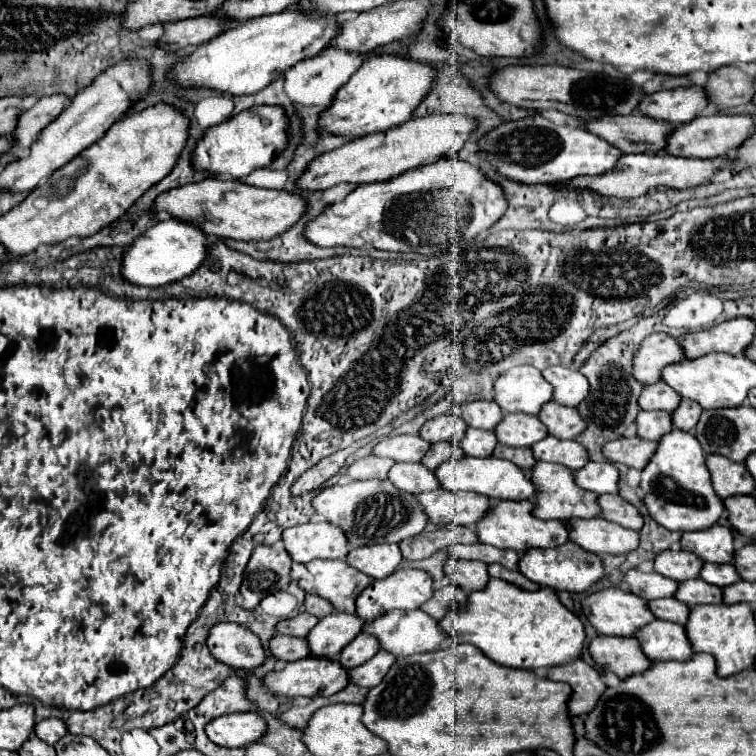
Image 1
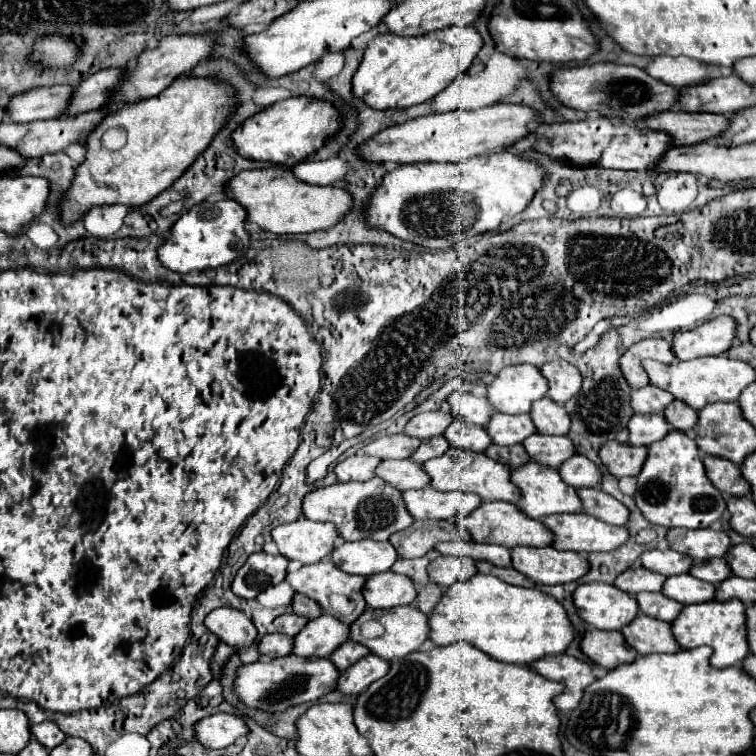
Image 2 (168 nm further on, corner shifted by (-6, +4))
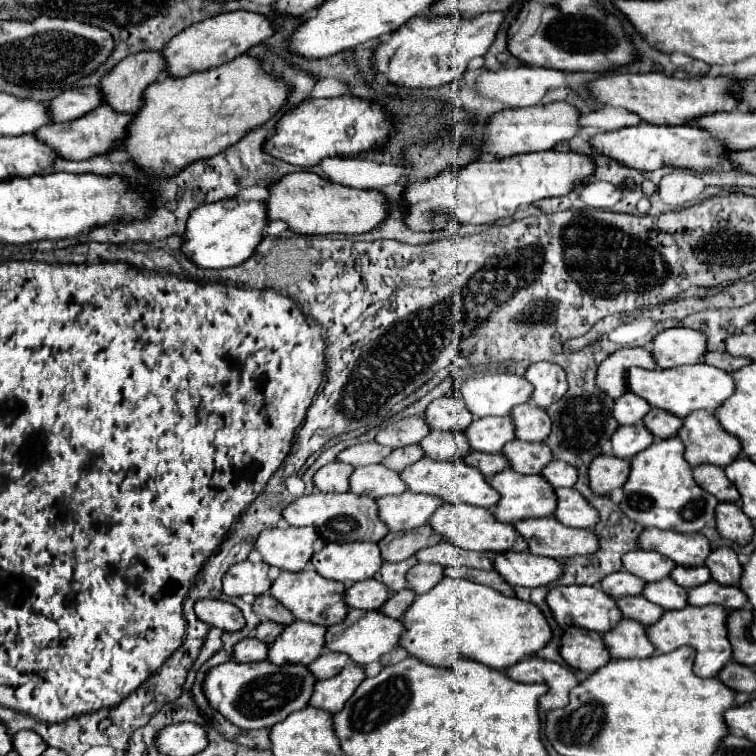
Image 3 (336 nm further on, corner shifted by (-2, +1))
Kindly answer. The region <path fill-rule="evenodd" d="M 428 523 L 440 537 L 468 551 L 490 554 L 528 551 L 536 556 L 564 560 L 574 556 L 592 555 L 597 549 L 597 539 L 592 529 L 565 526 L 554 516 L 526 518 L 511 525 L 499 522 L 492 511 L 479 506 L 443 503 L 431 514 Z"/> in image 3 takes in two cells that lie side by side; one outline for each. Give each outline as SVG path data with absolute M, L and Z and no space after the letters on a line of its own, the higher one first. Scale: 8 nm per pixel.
M443 503L429 518L429 527L440 537L462 550L486 552L490 554L502 552L524 552L526 543L516 533L514 526L499 522L492 511L472 504Z
M554 516L526 518L512 526L524 539L526 551L536 556L564 560L592 555L597 549L597 539L592 529L565 526Z

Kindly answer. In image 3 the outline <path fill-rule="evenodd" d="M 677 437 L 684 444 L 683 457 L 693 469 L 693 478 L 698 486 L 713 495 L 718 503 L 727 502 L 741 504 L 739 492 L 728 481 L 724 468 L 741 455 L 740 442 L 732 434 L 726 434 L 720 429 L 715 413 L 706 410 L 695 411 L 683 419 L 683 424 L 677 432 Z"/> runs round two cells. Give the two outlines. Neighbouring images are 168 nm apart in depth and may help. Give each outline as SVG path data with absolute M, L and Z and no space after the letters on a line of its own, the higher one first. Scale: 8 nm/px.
M706 410L686 416L677 437L684 444L683 457L694 469L703 464L724 469L741 455L738 438L724 433L715 413Z
M703 464L693 469L693 478L698 486L713 495L718 503L741 504L739 492L728 481L724 469L712 464Z

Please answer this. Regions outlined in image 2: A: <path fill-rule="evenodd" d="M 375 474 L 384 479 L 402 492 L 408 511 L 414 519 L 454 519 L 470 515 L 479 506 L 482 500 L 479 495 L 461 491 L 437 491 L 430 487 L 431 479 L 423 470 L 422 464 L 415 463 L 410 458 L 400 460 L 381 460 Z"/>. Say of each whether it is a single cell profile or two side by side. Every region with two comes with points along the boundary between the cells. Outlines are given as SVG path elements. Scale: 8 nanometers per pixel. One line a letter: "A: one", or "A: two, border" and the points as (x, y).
A: two, border (429, 486), (408, 489), (402, 492)

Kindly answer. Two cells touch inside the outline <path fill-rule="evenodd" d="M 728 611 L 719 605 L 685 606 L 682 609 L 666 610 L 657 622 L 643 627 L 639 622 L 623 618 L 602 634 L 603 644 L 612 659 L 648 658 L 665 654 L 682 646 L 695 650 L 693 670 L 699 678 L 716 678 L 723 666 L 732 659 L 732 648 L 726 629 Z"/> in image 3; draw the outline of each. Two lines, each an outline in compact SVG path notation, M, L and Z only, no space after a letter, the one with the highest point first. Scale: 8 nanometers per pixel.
M688 605L682 609L664 611L657 622L645 626L645 633L647 634L647 638L650 638L649 642L653 644L656 655L669 653L682 646L691 646L695 650L693 670L696 676L699 678L716 678L716 675L719 674L723 666L728 664L732 659L732 648L726 629L727 616L728 611L719 605L699 607Z
M624 617L617 626L604 632L602 639L612 659L648 658L655 654L655 648L645 633L645 627L629 618Z

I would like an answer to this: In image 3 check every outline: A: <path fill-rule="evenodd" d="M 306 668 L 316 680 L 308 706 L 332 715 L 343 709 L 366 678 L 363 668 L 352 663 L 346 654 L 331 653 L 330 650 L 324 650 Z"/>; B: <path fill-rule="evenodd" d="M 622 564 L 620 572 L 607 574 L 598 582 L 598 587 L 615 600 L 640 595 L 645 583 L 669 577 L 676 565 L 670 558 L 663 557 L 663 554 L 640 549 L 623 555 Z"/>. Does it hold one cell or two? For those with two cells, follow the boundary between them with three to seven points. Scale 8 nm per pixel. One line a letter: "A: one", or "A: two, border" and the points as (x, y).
A: two, border (350, 662), (334, 675), (316, 681)
B: two, border (623, 569), (635, 575), (646, 582)

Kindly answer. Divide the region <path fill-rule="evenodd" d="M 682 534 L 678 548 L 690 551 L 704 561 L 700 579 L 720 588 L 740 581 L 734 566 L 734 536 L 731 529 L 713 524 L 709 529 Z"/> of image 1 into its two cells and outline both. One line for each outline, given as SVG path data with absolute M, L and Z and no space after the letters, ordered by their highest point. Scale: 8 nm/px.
M713 524L709 529L682 534L680 550L690 551L704 563L734 564L734 536L728 527Z
M704 563L701 567L700 579L720 588L740 581L734 564Z

